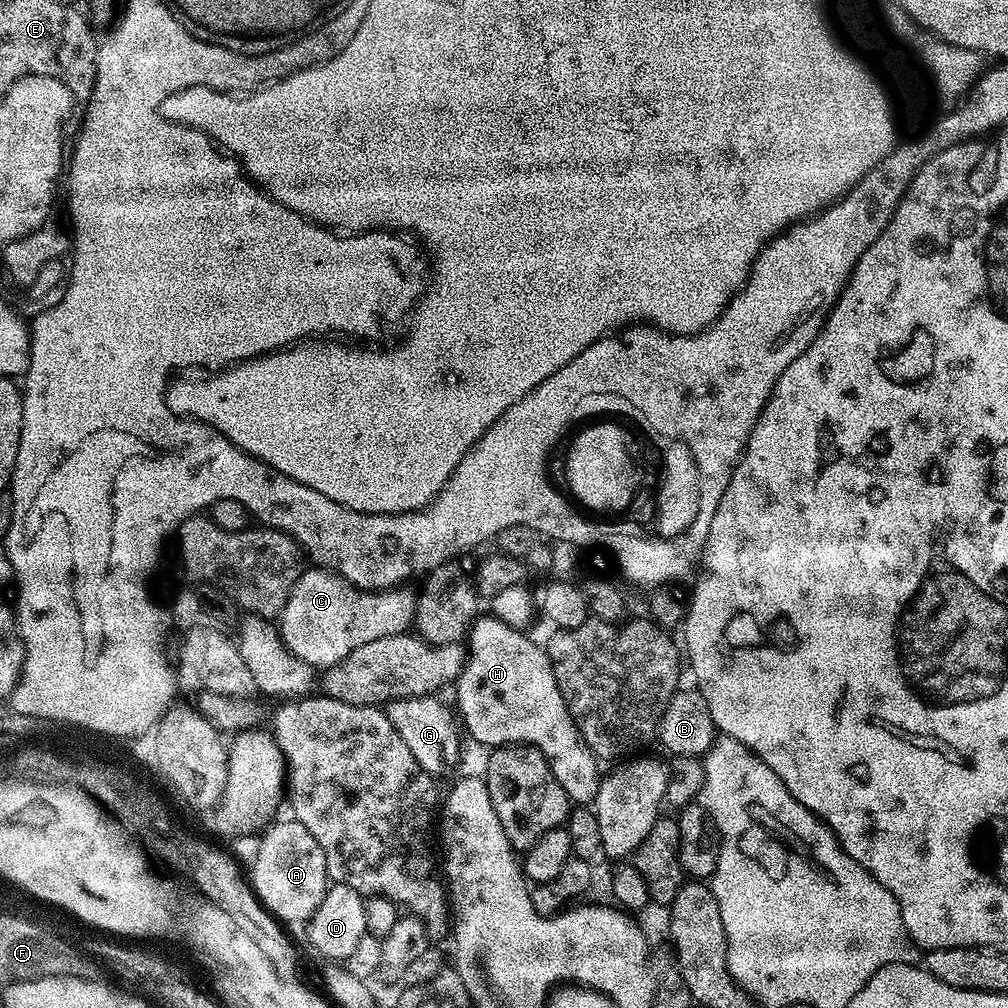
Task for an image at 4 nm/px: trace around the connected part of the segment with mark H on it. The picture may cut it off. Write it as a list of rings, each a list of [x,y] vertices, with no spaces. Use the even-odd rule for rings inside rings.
[[[481,615],[468,629],[466,637],[466,656],[464,669],[454,681],[456,688],[456,708],[465,733],[469,732],[480,744],[488,744],[489,749],[503,748],[518,744],[531,744],[546,758],[554,778],[566,790],[569,801],[576,806],[588,806],[598,794],[602,777],[598,757],[586,746],[554,678],[552,663],[547,651],[540,648],[521,629],[506,626],[497,616]]]

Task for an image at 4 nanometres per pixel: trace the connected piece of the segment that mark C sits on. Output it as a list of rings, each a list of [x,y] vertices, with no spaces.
[[[319,566],[305,567],[297,576],[286,598],[286,606],[278,617],[280,640],[286,646],[286,650],[290,650],[290,654],[294,654],[311,668],[332,668],[358,646],[366,646],[366,642],[374,642],[390,634],[407,632],[413,627],[418,596],[410,589],[411,587],[401,586],[390,588],[386,592],[368,592],[364,588],[355,588],[345,576],[339,576],[337,572],[329,572],[328,569]]]

